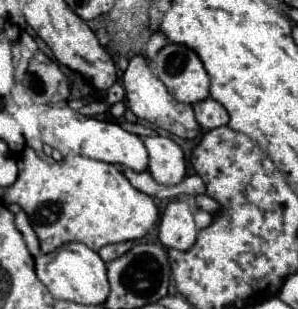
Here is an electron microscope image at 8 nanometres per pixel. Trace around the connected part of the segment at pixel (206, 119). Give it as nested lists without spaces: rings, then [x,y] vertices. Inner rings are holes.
[[[212,97],[196,103],[194,111],[196,111],[196,121],[204,129],[216,129],[216,127],[228,125],[228,111]]]

